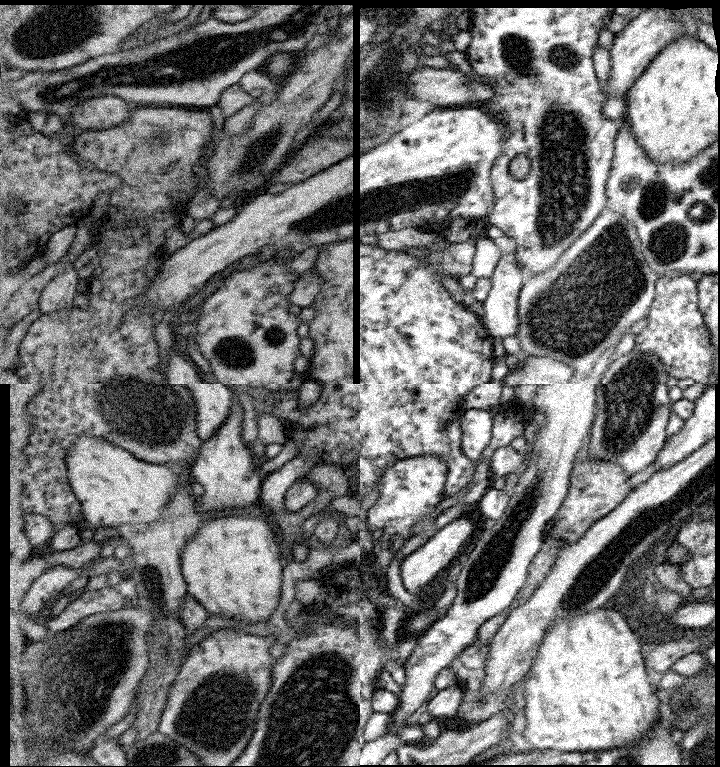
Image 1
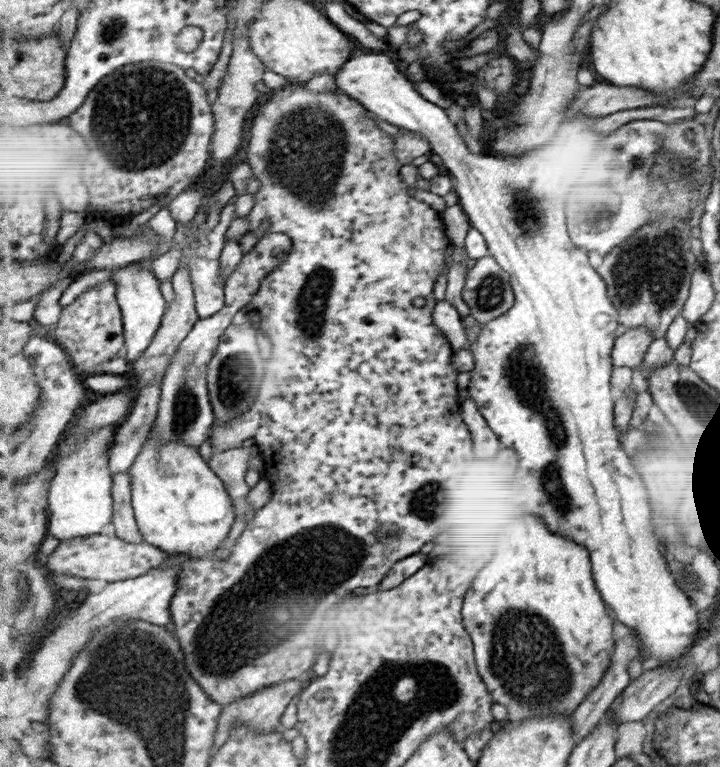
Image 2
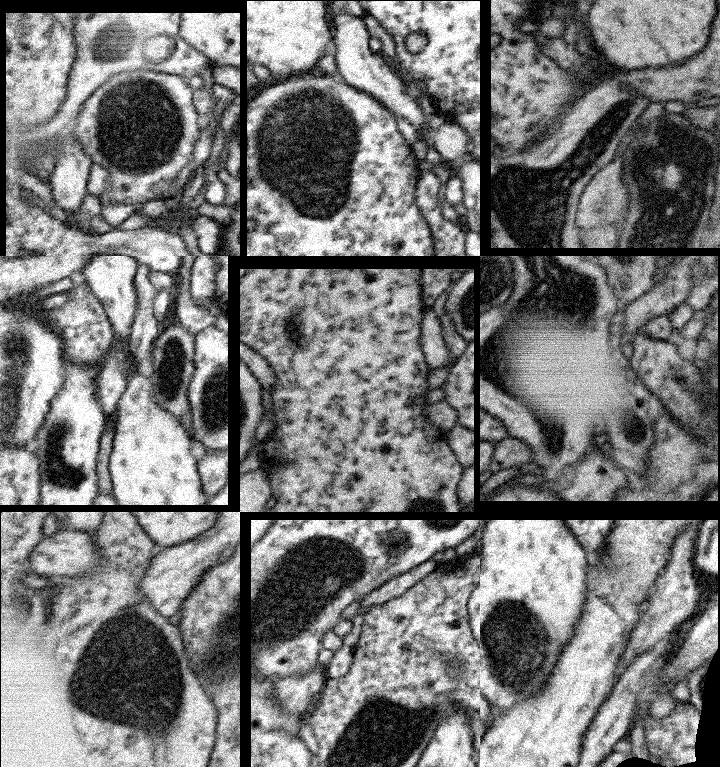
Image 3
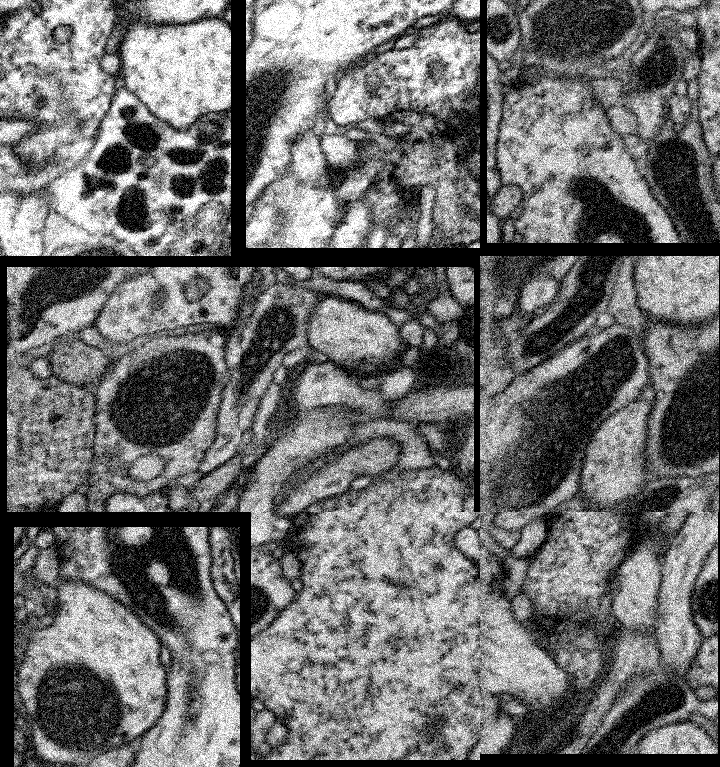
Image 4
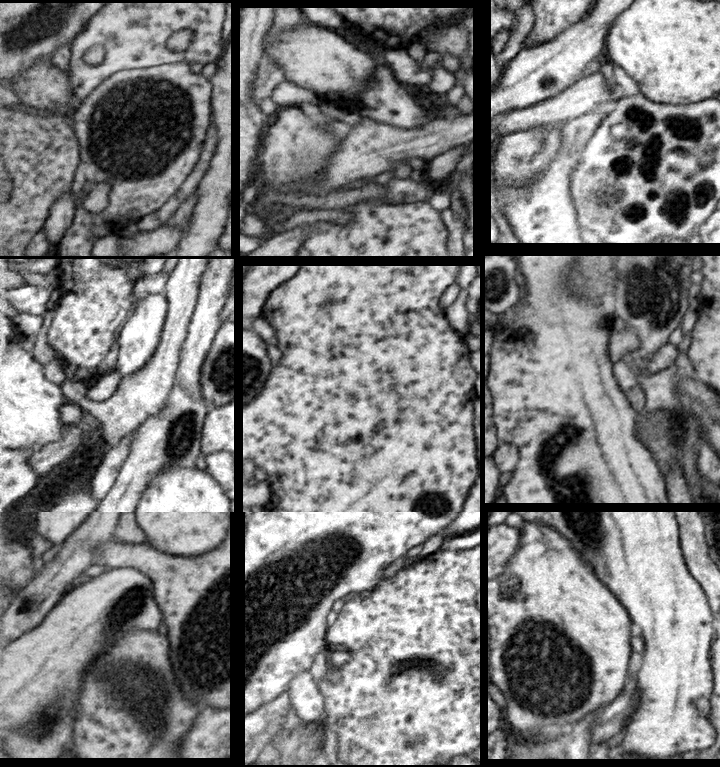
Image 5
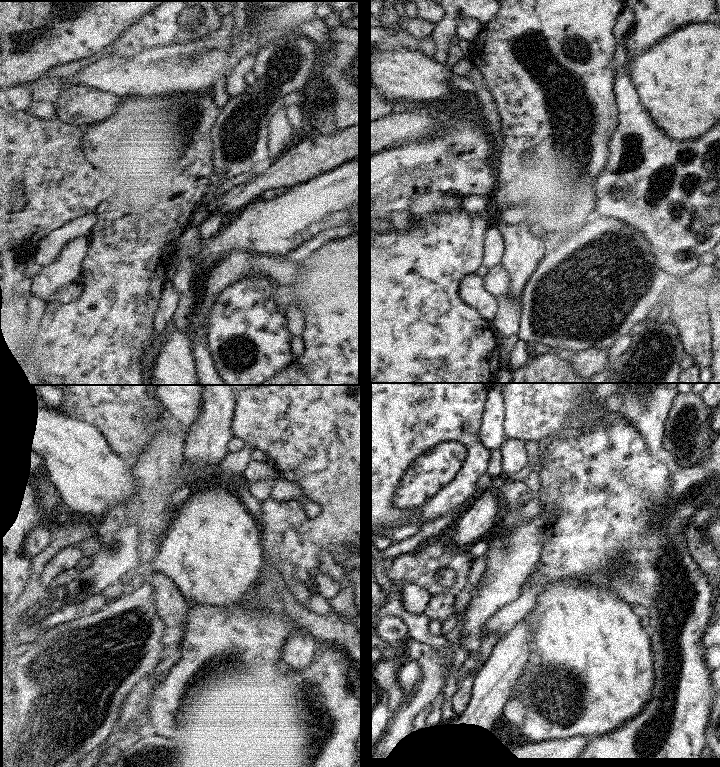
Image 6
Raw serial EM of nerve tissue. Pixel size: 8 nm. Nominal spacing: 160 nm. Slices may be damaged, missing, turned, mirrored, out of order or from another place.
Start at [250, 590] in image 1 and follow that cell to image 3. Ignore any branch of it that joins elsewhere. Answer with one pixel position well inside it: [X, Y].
[158, 482]

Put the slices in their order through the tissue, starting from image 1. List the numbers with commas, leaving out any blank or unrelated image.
1, 6, 4, 5, 2, 3

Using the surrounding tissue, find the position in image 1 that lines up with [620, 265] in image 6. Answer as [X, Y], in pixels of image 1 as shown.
[607, 275]

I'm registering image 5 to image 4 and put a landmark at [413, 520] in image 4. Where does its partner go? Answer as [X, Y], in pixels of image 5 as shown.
[405, 282]

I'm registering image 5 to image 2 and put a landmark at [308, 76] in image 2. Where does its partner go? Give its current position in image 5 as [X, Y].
[301, 83]

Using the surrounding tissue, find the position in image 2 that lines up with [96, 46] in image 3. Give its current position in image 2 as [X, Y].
[90, 34]

